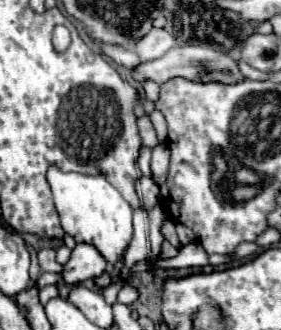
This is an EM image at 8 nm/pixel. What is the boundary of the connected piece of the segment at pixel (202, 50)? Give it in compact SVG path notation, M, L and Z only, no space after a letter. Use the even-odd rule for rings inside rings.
M188 45L188 47L170 49L164 57L142 63L140 67L136 67L132 71L132 75L136 81L152 79L156 83L164 83L166 79L172 79L178 75L182 75L186 79L194 79L194 81L220 81L220 83L238 83L244 79L244 75L238 71L236 61L230 55L214 51L212 47L202 47L202 45Z

